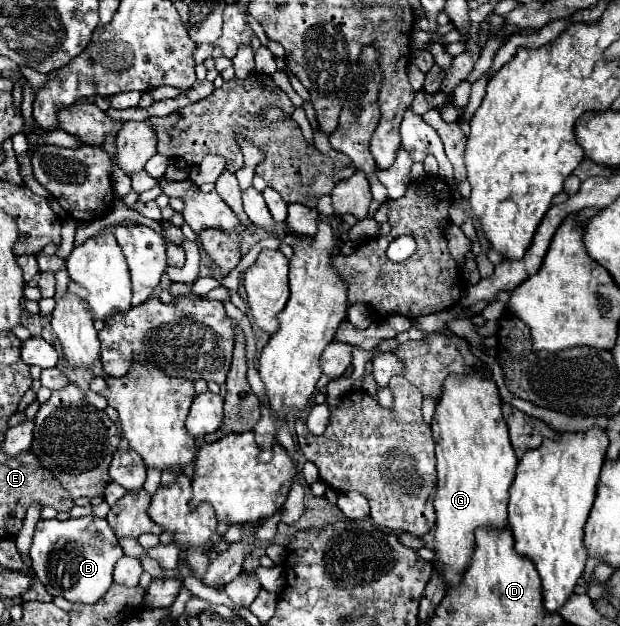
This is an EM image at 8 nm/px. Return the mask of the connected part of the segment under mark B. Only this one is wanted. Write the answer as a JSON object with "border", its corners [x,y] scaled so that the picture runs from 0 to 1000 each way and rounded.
{"border":[[[140,823],[108,832],[63,829],[47,887],[56,919],[85,954],[102,950],[115,963],[153,963],[179,938],[182,906],[198,890],[198,877],[169,829]]]}

